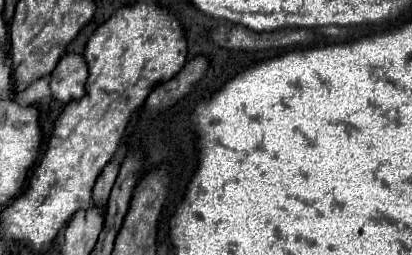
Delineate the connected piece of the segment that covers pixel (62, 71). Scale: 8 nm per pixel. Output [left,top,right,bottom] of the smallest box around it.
[49,54,87,102]

